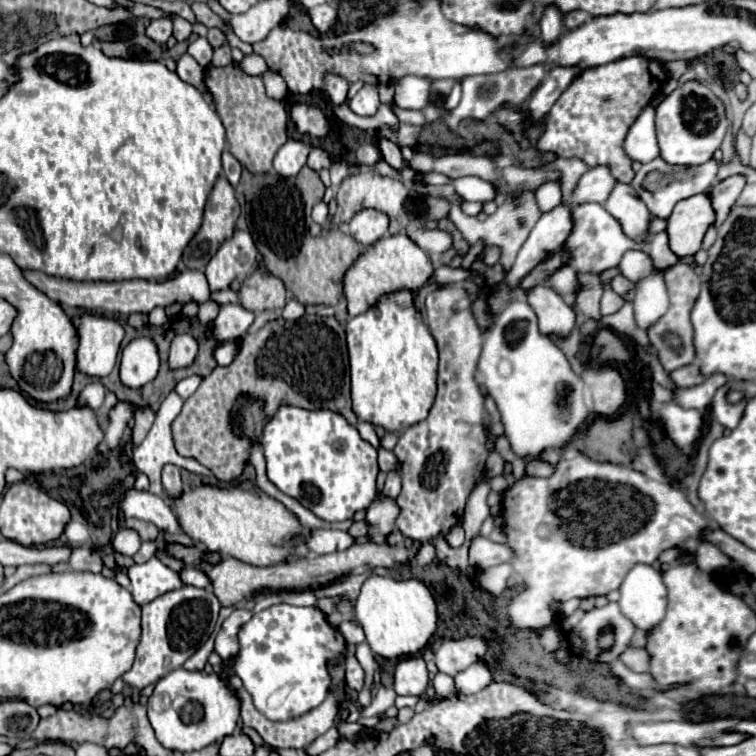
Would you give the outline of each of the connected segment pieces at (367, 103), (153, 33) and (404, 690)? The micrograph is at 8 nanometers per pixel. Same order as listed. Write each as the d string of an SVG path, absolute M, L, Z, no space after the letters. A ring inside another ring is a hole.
M364 85L352 99L350 99L350 109L360 115L360 117L370 117L378 111L380 99L378 99L378 89L376 85Z
M166 17L150 21L150 25L146 27L146 35L148 35L150 39L154 39L156 43L164 45L164 43L168 41L168 37L172 35L172 21L166 19Z
M420 655L402 659L396 665L394 673L394 691L396 695L416 695L420 697L428 687L428 669Z

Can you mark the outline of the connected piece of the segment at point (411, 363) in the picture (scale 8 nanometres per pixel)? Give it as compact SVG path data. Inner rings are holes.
M408 289L384 293L366 313L360 313L346 323L346 343L350 357L350 393L352 409L360 421L380 425L386 431L398 433L428 417L436 395L438 349L426 325L424 313L416 307L416 295Z

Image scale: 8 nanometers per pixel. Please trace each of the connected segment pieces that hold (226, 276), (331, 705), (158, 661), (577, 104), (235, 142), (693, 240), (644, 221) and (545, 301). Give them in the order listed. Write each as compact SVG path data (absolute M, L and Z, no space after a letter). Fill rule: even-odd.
M236 229L230 239L226 239L216 255L206 265L206 277L210 289L226 289L236 277L246 277L254 269L256 247L248 231Z
M330 661L330 663L328 663L328 673L330 673L332 685L330 685L330 691L328 691L328 697L324 699L324 703L318 705L318 707L314 707L312 711L308 711L308 713L296 717L296 719L290 719L290 721L270 721L264 713L260 713L260 711L254 707L250 693L244 689L240 677L232 671L230 665L228 665L226 671L222 673L222 677L228 681L228 685L236 691L236 697L240 699L240 719L242 719L244 725L256 729L256 731L260 733L260 737L264 739L264 743L268 743L272 749L284 749L284 747L296 747L296 749L300 749L300 747L308 747L312 741L316 741L320 735L324 735L330 727L334 727L334 719L338 717L340 703L342 703L338 685L344 681L344 661L340 661L340 663L338 663L338 661Z
M182 585L180 589L168 591L142 607L142 637L136 647L136 659L130 671L124 673L124 681L136 689L154 685L160 677L182 667L182 663L196 653L204 637L210 635L220 611L220 601L212 591Z
M626 57L600 67L584 69L546 115L544 133L538 139L536 149L540 153L554 153L556 157L578 157L588 167L610 165L616 181L630 183L634 171L632 161L622 149L622 141L634 119L664 83L664 67L646 57Z
M228 63L226 67L208 65L206 69L210 69L210 75L206 73L206 79L204 79L206 93L212 99L212 105L226 127L230 153L242 163L242 167L250 171L256 171L256 173L270 171L274 155L288 139L286 107L280 101L266 95L262 77L244 73L238 63Z
M706 193L696 197L688 197L688 201L680 201L672 215L668 217L668 239L670 249L678 257L696 255L702 247L702 239L706 229L714 221L714 209L708 201Z
M616 183L604 207L620 223L626 237L636 241L646 237L648 221L652 215L648 213L648 207L644 205L644 201L636 197L636 191L630 185Z
M540 285L540 289L532 289L526 301L534 309L540 331L544 335L558 335L566 339L574 331L576 327L574 307L564 303L562 295L556 293L550 285Z

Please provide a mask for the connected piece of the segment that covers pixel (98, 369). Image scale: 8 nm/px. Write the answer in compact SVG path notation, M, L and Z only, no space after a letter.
M82 313L72 317L72 325L78 337L76 365L90 377L106 377L116 365L124 329L118 321Z

